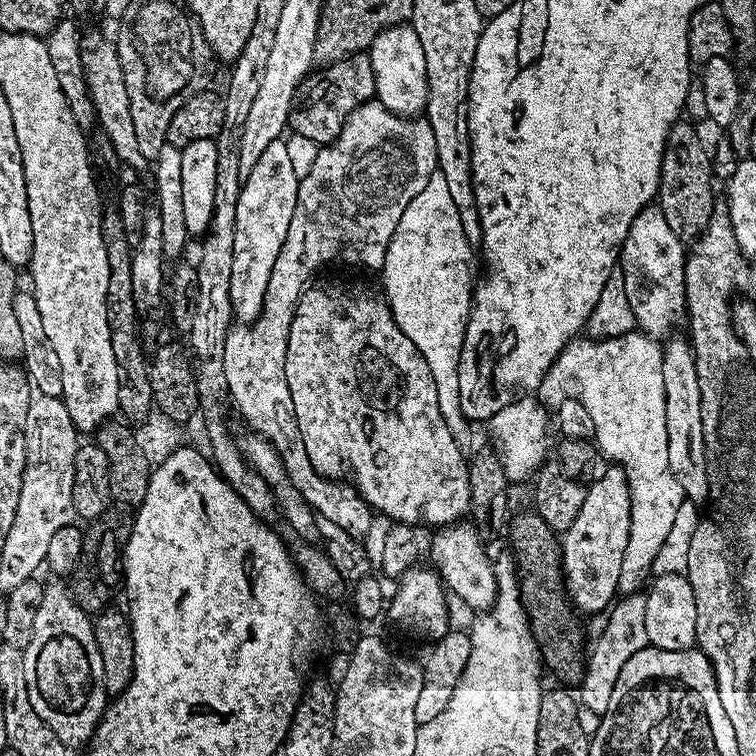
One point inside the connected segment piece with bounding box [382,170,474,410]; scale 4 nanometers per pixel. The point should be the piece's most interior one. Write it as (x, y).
(431, 299)

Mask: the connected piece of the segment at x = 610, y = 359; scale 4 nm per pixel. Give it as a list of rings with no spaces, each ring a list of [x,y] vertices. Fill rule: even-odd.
[[[619,270],[610,274],[610,278],[606,278],[606,286],[602,286],[602,294],[598,294],[598,306],[594,306],[594,310],[590,314],[588,323],[586,325],[587,335],[592,335],[596,341],[591,344],[590,341],[584,340],[585,338],[577,339],[571,344],[567,344],[564,347],[563,352],[560,353],[560,357],[551,364],[550,370],[543,376],[542,382],[539,384],[536,396],[532,394],[525,394],[521,397],[517,397],[511,403],[507,404],[498,412],[498,414],[491,417],[488,421],[488,427],[490,427],[490,434],[494,438],[493,445],[497,448],[500,455],[500,459],[503,464],[503,470],[508,480],[514,480],[514,478],[526,478],[531,477],[532,473],[535,473],[536,469],[545,461],[546,454],[546,430],[550,428],[550,418],[546,416],[543,404],[548,408],[548,411],[554,412],[558,406],[562,406],[562,403],[566,401],[581,402],[585,409],[588,411],[590,418],[593,419],[595,434],[593,441],[595,442],[597,449],[609,456],[613,465],[623,468],[626,478],[628,479],[628,489],[630,490],[630,502],[632,503],[632,509],[630,510],[630,534],[628,535],[628,541],[626,542],[626,550],[624,551],[624,557],[622,558],[622,572],[620,574],[620,592],[624,594],[632,594],[637,591],[636,588],[640,583],[643,585],[645,581],[649,579],[652,572],[652,563],[655,560],[655,556],[659,552],[659,548],[666,541],[666,536],[670,532],[670,526],[673,525],[674,517],[677,515],[678,506],[684,501],[685,494],[682,490],[682,486],[678,486],[678,478],[674,478],[674,474],[670,474],[670,461],[666,458],[666,394],[664,393],[664,383],[662,382],[662,348],[659,343],[653,337],[644,335],[643,332],[637,330],[636,319],[634,318],[634,310],[630,310],[630,302],[626,299],[626,282],[624,276]]]

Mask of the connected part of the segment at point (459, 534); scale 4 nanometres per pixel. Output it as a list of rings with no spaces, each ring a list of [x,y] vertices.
[[[457,522],[451,526],[440,526],[432,536],[432,560],[438,569],[447,591],[457,596],[464,604],[476,610],[484,610],[496,598],[496,570],[493,561],[484,553],[485,545],[476,534],[471,523]]]

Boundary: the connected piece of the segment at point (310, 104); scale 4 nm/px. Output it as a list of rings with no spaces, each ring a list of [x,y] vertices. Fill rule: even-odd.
[[[367,51],[342,57],[340,61],[325,64],[300,81],[296,97],[292,99],[292,109],[288,115],[288,128],[302,138],[310,138],[318,146],[333,144],[346,122],[346,118],[355,113],[358,106],[376,95],[376,79],[370,66]]]

